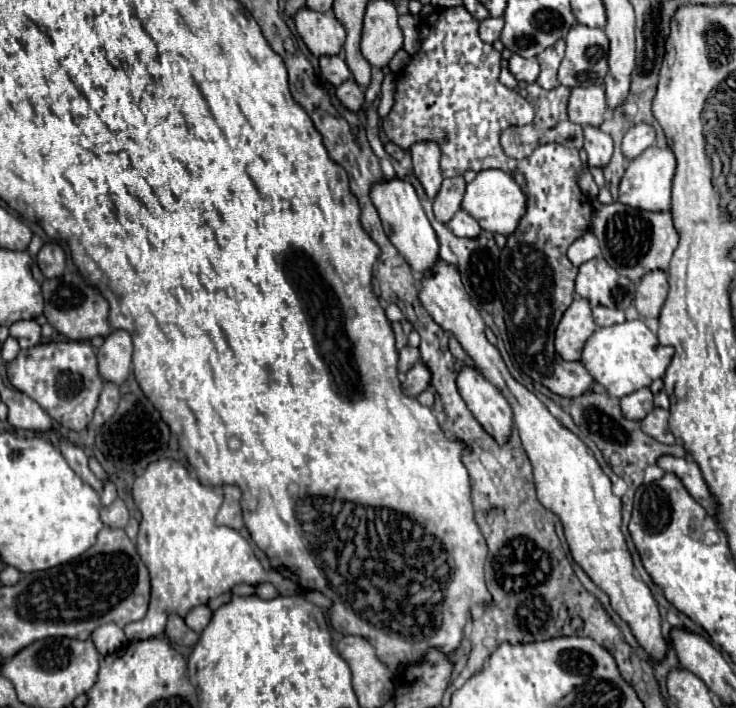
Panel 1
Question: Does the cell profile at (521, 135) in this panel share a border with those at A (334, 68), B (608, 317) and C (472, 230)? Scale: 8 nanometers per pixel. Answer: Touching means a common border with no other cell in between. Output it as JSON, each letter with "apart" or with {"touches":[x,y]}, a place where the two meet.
{"A":"apart","B":"apart","C":"apart"}

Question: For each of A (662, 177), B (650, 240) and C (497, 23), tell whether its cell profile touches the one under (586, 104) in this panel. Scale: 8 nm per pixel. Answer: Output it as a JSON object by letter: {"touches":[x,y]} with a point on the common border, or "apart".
{"A":"apart","B":"apart","C":"apart"}

